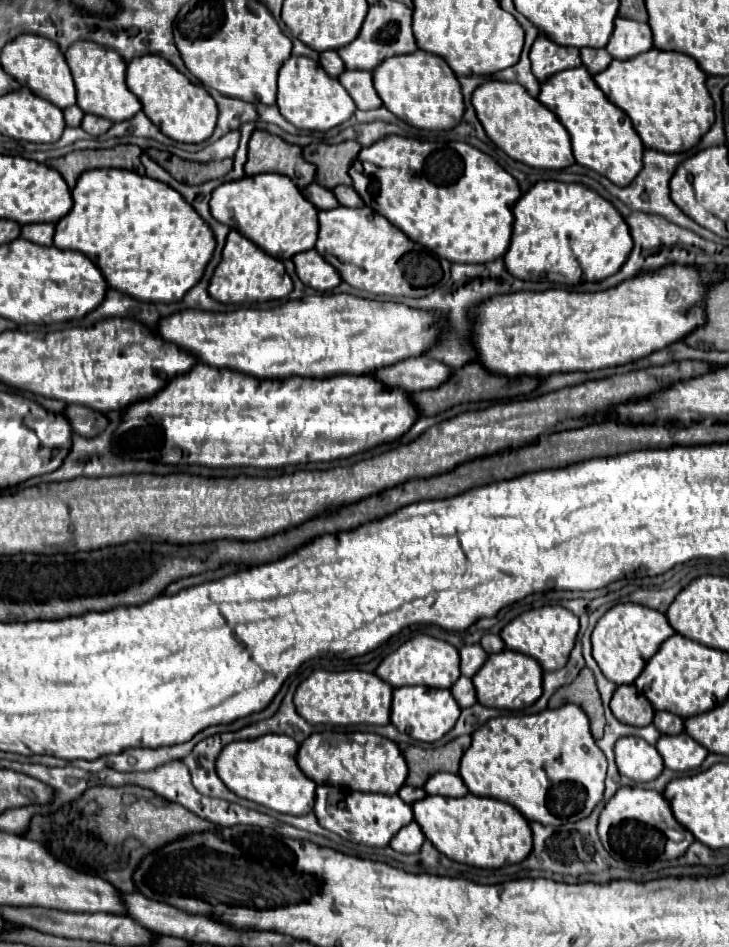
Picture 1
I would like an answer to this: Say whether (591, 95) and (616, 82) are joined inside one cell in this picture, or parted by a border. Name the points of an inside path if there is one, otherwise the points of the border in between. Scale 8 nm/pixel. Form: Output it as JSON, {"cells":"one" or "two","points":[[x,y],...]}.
{"cells":"two","points":[[593,76],[597,86],[605,93],[609,102],[618,106],[629,116],[635,132],[643,141],[643,146],[646,149]]}

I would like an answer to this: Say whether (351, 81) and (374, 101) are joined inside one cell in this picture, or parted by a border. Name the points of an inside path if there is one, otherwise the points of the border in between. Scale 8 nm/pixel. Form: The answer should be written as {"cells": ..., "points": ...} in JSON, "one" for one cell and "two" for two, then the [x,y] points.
{"cells":"one","points":[[360,78]]}

